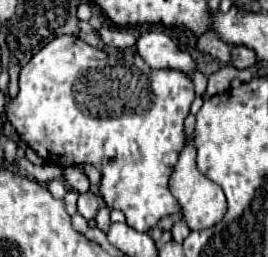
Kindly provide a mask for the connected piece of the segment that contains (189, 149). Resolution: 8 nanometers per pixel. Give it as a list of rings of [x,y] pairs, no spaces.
[[[191,139],[187,141],[187,145],[183,147],[183,151],[179,155],[179,161],[177,161],[171,181],[169,181],[169,189],[171,189],[173,197],[179,201],[183,221],[187,223],[189,229],[213,227],[215,223],[219,223],[223,219],[223,215],[227,211],[227,201],[223,195],[223,189],[217,183],[213,183],[209,177],[199,173],[197,165],[195,165],[195,147],[191,145]]]

